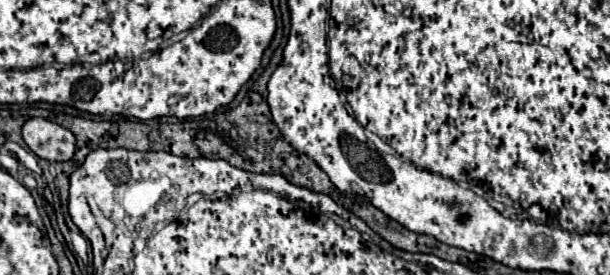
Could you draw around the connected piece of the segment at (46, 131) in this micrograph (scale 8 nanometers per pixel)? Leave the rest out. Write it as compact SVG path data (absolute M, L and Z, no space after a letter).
M30 119L22 129L22 137L26 145L46 161L70 161L76 151L72 131L48 119Z

